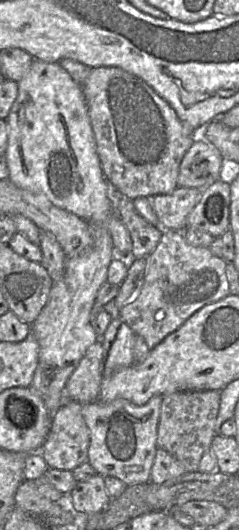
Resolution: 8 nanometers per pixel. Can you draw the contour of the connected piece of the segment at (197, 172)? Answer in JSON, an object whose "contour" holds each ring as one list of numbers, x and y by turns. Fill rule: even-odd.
{"contour":[[194,140,180,163,177,185,204,189,220,179,222,164,222,155,213,144]]}

